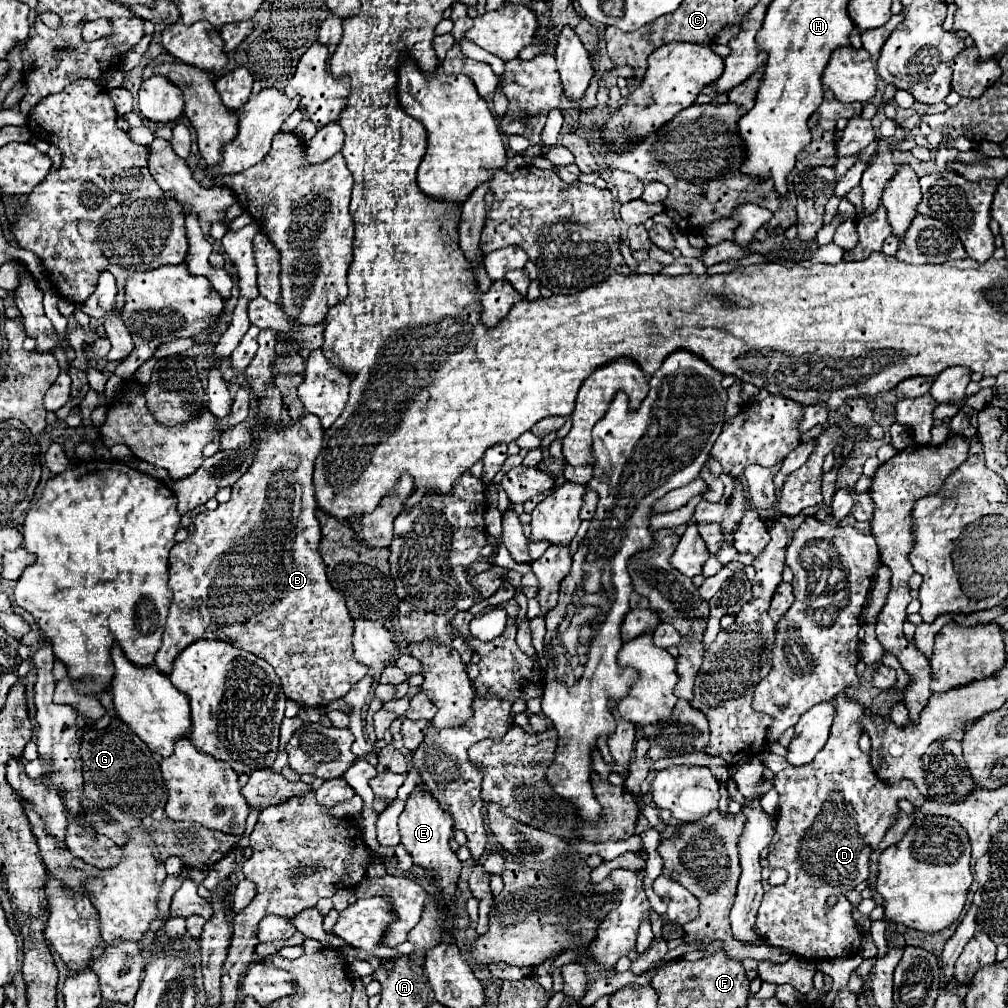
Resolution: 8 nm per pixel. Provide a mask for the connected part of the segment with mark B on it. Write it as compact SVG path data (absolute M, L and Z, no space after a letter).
M305 412L299 424L281 430L255 424L253 436L257 442L255 462L249 472L233 484L229 502L219 504L217 510L197 514L195 534L185 542L175 544L169 554L173 602L155 666L169 676L171 664L183 648L201 638L223 640L267 660L283 680L283 692L289 700L325 708L329 702L343 698L351 686L367 674L367 668L353 658L351 614L345 606L345 598L331 588L319 554L321 528L315 516L317 504L311 478L313 462L323 444L323 428L317 416Z

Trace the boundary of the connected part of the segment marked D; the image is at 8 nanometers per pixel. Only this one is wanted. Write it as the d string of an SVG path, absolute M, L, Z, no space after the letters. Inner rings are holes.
M839 692L839 694L833 698L833 704L835 704L835 720L833 720L833 726L831 726L831 732L829 732L829 740L827 740L827 744L823 746L823 750L815 756L815 760L813 760L811 764L803 766L803 768L793 768L793 766L789 766L789 768L777 772L775 778L773 778L775 790L777 790L777 794L779 794L779 812L777 812L775 836L773 836L773 840L771 840L771 844L769 844L769 856L767 856L769 866L763 868L763 880L761 880L761 884L763 884L765 894L763 894L763 900L761 900L761 906L759 906L759 912L757 912L757 922L755 922L757 934L759 934L769 946L785 948L785 950L789 950L791 954L797 954L797 956L801 956L801 958L815 960L815 962L825 960L825 958L851 956L851 954L855 954L855 952L859 950L861 934L859 934L859 930L857 930L857 926L855 926L855 922L853 922L853 918L851 918L851 908L853 908L853 906L851 906L851 904L847 902L847 898L841 896L841 894L845 894L847 890L855 888L859 882L865 882L865 880L867 880L867 876L869 876L869 856L871 856L873 848L877 848L877 844L879 844L879 840L885 836L885 832L891 828L893 816L895 816L895 812L899 812L897 802L899 802L901 798L907 798L913 806L919 806L919 808L921 808L923 802L925 802L925 798L919 794L919 790L915 788L915 784L913 784L911 780L901 780L901 782L897 782L897 784L893 784L893 786L889 786L889 784L885 784L883 780L879 780L877 774L875 774L875 770L871 768L869 754L863 754L863 752L859 750L859 746L857 746L857 742L859 742L859 718L865 716L865 706L863 706L861 702L857 702L857 700L853 700L853 698L847 698L845 692ZM775 868L785 868L785 870L789 872L789 878L787 878L787 882L785 882L783 886L771 886L771 884L767 882L767 880L769 880L769 874L771 874ZM835 894L839 894L839 900L837 900L833 906L829 906L829 904L827 904L827 898L829 898L829 896L835 896Z

